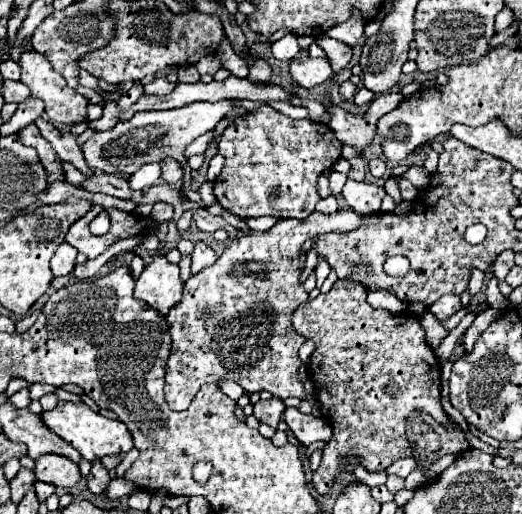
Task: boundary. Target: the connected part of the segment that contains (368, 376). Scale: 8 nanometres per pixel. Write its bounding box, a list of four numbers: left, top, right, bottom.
[292,281,452,495]

